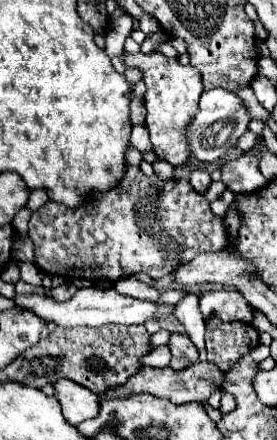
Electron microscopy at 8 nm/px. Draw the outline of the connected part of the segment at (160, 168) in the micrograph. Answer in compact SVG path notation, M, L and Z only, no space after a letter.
M155 160L153 162L153 170L155 170L155 174L159 176L159 178L173 178L173 174L175 174L175 168L169 164L169 162L161 162L161 160Z

